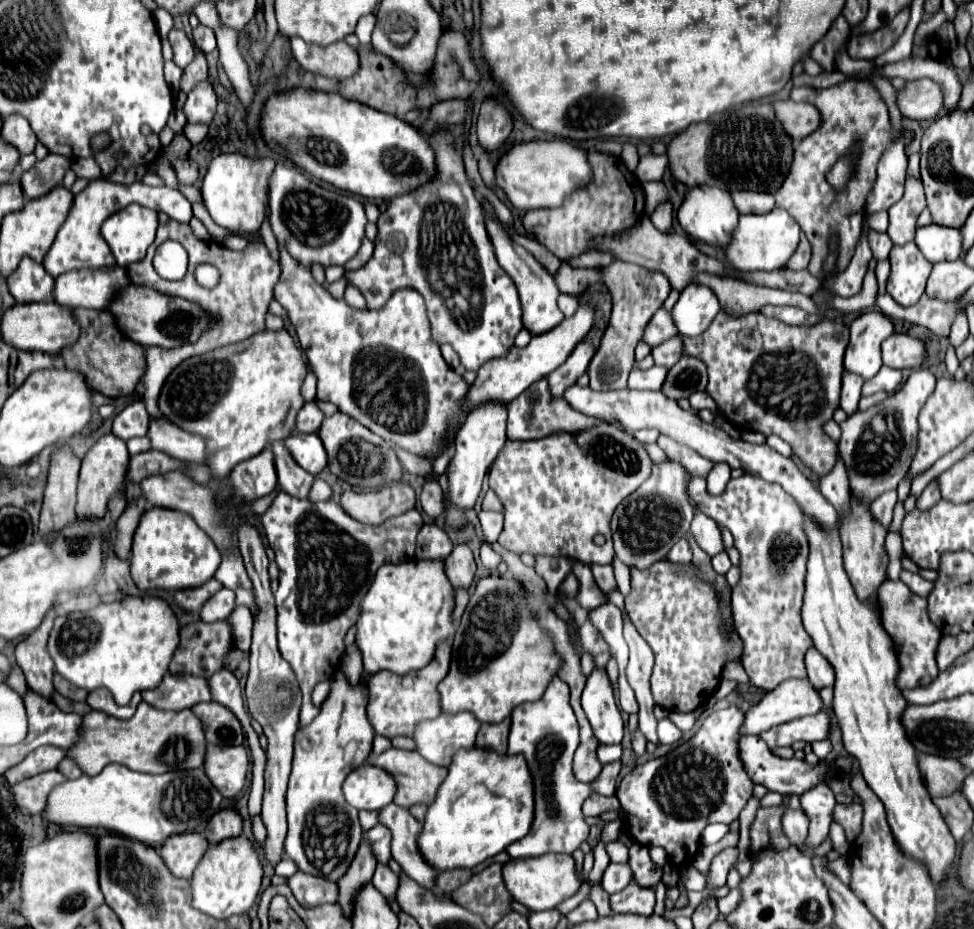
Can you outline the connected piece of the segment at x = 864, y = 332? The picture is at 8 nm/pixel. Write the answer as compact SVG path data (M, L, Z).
M869 310L851 322L851 340L845 350L845 370L873 378L881 368L881 342L895 332L893 322L877 312Z

